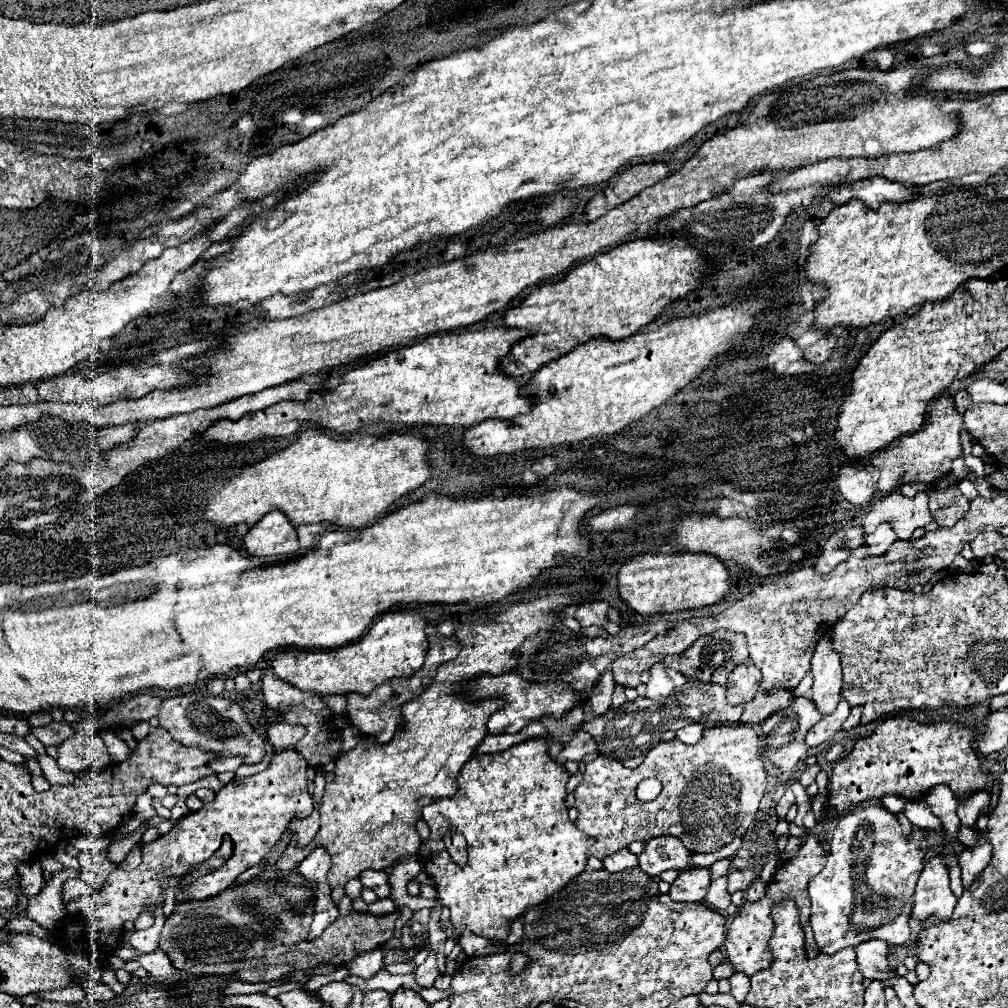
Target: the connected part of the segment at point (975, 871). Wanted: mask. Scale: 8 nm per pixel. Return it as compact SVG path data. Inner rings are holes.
M978 833L980 845L976 847L966 847L964 855L960 855L958 865L962 869L962 885L964 889L968 889L972 885L972 881L976 881L976 877L986 869L986 865L990 863L990 855L992 855L992 845L984 839L982 833Z

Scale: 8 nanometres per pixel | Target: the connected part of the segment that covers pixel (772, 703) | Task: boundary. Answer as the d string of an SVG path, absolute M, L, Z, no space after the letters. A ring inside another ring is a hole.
M758 691L752 703L744 705L744 713L740 721L746 725L762 723L768 715L772 715L772 711L778 711L780 707L788 707L792 699L794 697L790 691L768 691L768 695L764 695L764 691Z

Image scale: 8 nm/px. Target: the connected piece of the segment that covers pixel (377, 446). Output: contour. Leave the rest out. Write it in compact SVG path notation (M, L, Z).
M306 429L288 449L270 455L268 459L250 465L238 477L234 477L220 493L210 497L204 507L204 519L212 525L256 525L266 513L278 509L284 511L294 527L310 523L334 523L340 527L368 527L376 517L386 511L396 499L414 491L430 477L430 467L426 465L428 443L418 435L388 435L386 439L376 439L366 433L356 433L350 439L330 439L318 429Z

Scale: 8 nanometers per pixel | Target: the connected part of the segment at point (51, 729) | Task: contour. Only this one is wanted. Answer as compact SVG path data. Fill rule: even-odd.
M54 721L54 723L50 723L50 725L46 725L46 727L32 727L30 729L44 745L60 745L60 743L64 743L68 737L72 737L74 735L74 727L72 727L72 723L68 723L68 721Z

